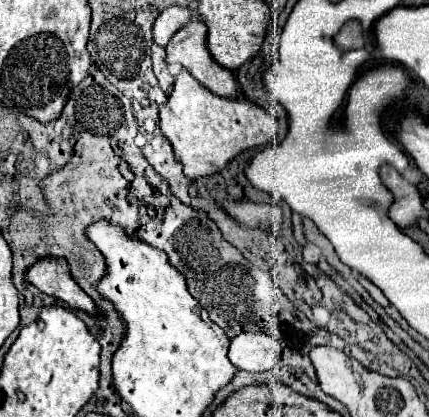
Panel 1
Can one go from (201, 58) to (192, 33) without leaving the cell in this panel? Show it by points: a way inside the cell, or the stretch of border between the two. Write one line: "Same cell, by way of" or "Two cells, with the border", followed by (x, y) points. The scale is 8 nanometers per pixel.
Same cell, by way of (189, 46)

